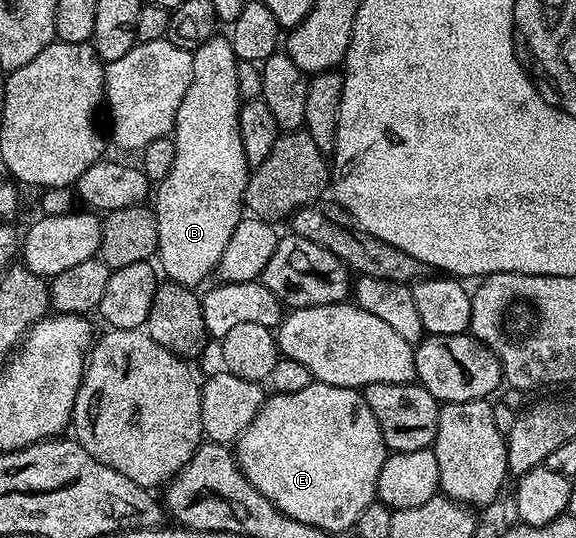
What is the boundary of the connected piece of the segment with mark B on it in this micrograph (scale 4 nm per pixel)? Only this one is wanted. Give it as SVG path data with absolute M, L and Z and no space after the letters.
M217 35L210 38L206 43L202 43L202 47L192 50L192 58L194 59L194 75L190 75L190 87L186 91L186 99L182 99L182 107L178 107L178 115L176 116L176 128L174 130L174 140L176 143L176 150L174 151L174 167L170 167L170 175L166 175L166 179L162 182L159 182L157 191L155 190L154 199L156 195L156 205L154 204L154 212L156 214L156 222L158 223L158 247L156 248L158 254L158 262L160 261L159 268L162 270L164 268L163 276L167 278L169 282L176 282L180 285L189 286L189 287L199 287L198 285L202 284L208 276L213 276L214 270L219 266L222 255L226 251L226 247L230 243L230 235L234 235L234 227L238 227L238 223L242 220L242 214L245 212L246 206L244 204L244 192L248 186L248 178L250 176L250 166L248 160L246 159L246 151L242 151L242 135L240 134L240 128L238 127L238 115L240 114L240 106L242 104L242 98L240 92L238 91L238 67L236 66L236 56L234 55L234 47L232 46L231 40L227 36Z

